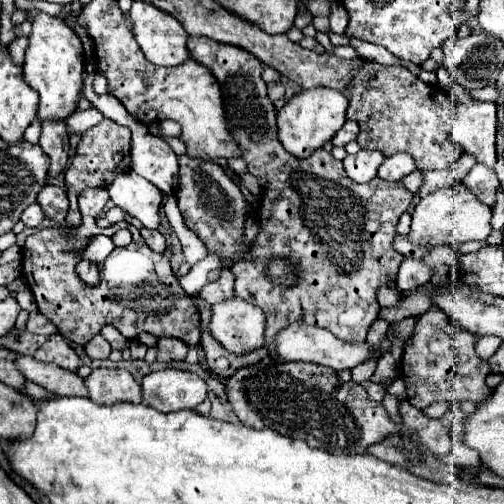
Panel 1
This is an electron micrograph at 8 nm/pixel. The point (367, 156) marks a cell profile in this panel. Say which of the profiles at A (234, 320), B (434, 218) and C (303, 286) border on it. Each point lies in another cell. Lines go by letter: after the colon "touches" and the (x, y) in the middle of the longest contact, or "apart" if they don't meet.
A: apart
B: apart
C: touches (353, 179)

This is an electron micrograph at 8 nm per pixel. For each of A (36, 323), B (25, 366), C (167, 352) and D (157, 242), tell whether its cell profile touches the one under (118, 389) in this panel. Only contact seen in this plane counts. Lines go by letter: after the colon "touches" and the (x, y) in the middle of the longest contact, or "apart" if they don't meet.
A: apart
B: touches (85, 387)
C: apart
D: apart

